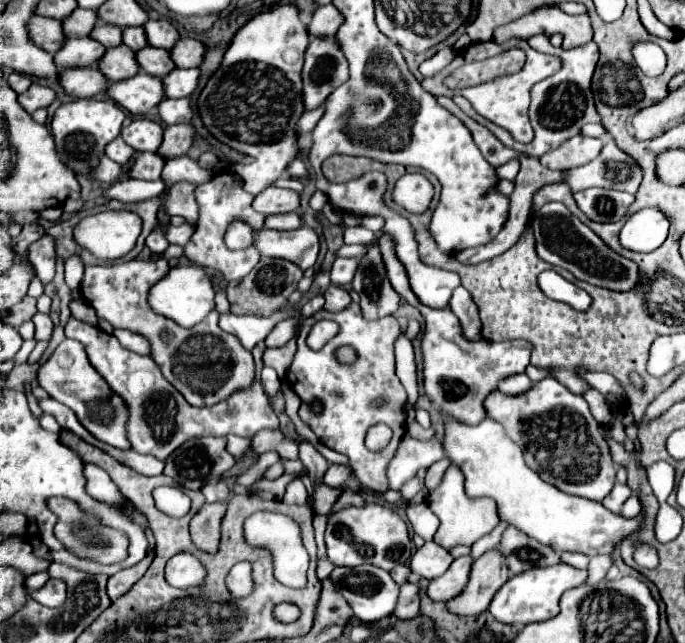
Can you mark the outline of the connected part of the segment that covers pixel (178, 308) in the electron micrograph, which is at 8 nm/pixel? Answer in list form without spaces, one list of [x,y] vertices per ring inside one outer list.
[[[177,265],[173,269],[169,269],[169,273],[163,279],[159,279],[159,283],[155,283],[151,287],[147,303],[157,315],[167,317],[181,327],[195,327],[215,309],[213,297],[215,297],[215,293],[213,293],[211,281],[209,281],[203,267],[199,267],[199,265]]]

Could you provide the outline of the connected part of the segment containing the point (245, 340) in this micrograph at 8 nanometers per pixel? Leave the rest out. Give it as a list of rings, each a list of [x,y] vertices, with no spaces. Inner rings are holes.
[[[295,306],[286,312],[277,311],[271,315],[271,317],[257,318],[254,315],[233,315],[233,313],[227,313],[227,315],[221,315],[219,319],[219,327],[223,331],[227,331],[231,335],[236,336],[241,344],[247,350],[252,350],[256,345],[257,340],[263,341],[269,331],[281,320],[289,318],[296,313]]]

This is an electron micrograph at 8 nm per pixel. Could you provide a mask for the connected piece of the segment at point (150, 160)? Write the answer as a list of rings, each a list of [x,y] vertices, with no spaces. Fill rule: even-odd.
[[[141,153],[135,161],[135,165],[131,167],[129,175],[133,179],[147,179],[147,181],[155,181],[161,177],[161,169],[165,165],[165,159],[159,157],[157,153]]]

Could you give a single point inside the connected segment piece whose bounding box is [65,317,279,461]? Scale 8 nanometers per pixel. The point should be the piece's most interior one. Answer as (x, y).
(160, 420)

